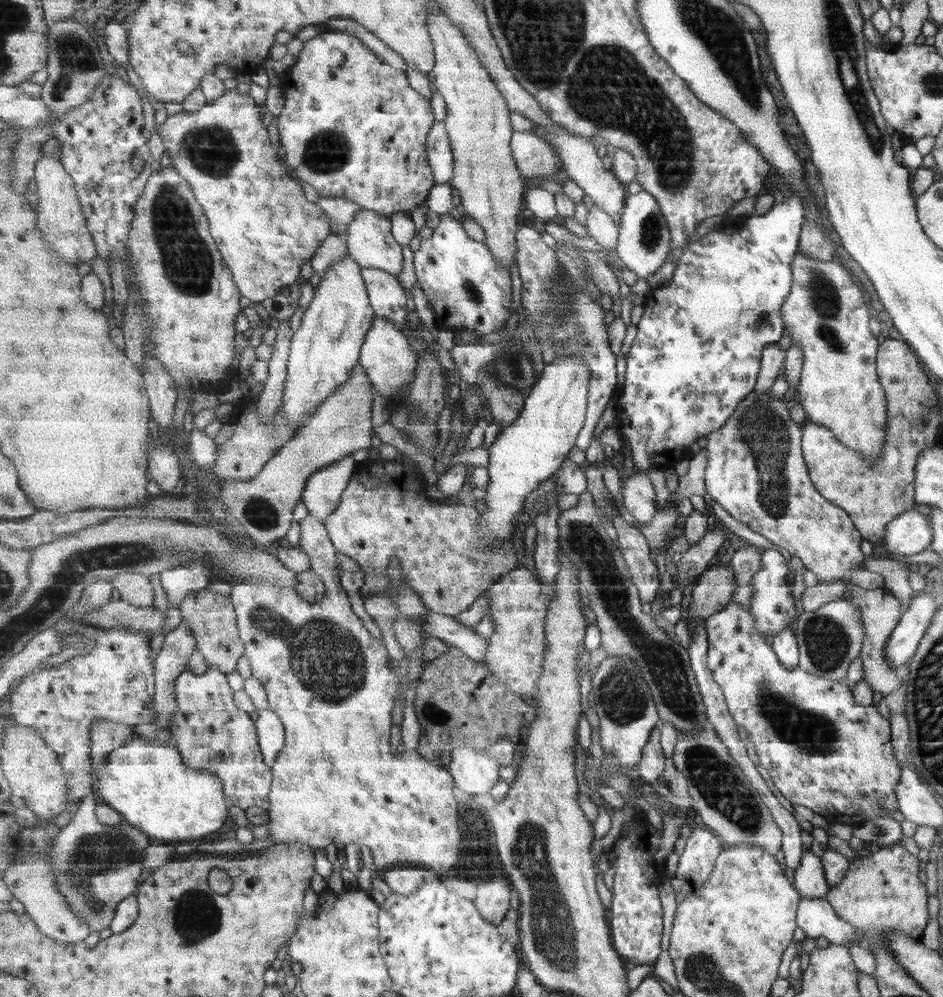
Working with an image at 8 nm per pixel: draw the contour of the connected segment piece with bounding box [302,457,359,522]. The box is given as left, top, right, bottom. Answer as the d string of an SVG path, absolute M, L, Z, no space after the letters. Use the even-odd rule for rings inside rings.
M343 458L323 470L314 472L310 476L307 487L303 492L303 504L308 509L309 514L320 518L320 521L323 521L330 516L331 513L341 504L343 493L347 489L347 486L351 483L351 479L355 474L355 471L358 470L359 464L355 463L353 458Z

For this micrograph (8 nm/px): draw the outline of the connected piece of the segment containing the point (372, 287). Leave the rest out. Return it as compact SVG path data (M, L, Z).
M362 268L376 316L388 318L398 329L407 326L407 291L397 277L380 268Z

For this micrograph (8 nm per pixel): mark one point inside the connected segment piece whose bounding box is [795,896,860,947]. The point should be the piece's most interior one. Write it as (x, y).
(815, 917)

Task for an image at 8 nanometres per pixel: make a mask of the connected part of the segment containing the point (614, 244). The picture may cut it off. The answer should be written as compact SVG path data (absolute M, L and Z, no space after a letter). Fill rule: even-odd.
M589 203L589 216L587 227L590 236L603 248L615 251L618 247L619 226L599 205Z

